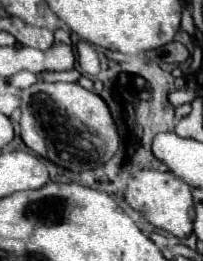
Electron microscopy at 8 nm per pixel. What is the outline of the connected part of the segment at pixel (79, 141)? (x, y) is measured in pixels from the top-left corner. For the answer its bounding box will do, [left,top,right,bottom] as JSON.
[20,81,120,171]

